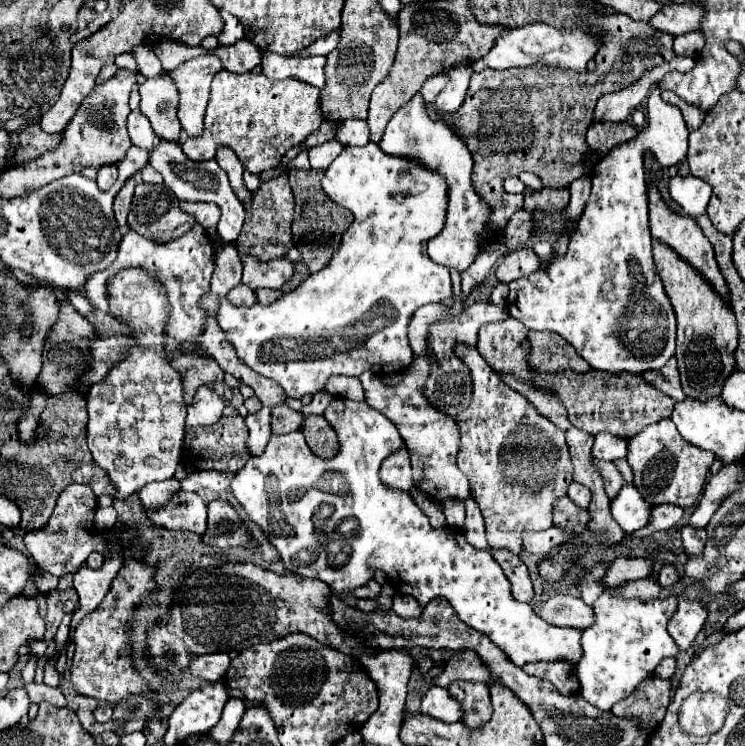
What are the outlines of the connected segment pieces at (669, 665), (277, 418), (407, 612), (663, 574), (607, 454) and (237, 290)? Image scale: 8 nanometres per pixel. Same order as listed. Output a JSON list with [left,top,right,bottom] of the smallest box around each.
[[655,657,675,679],[271,405,303,435],[393,595,421,619],[657,563,679,599],[593,433,627,461],[227,283,255,305]]

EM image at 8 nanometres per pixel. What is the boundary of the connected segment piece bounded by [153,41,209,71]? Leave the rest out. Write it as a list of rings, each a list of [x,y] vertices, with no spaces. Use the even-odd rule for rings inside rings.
[[[161,41],[153,47],[153,51],[161,59],[165,71],[173,71],[183,61],[209,53],[205,47],[189,47],[189,45],[181,45],[181,43],[173,43],[173,41]]]

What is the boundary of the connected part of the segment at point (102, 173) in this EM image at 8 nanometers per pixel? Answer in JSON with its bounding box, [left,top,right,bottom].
[97,165,117,191]

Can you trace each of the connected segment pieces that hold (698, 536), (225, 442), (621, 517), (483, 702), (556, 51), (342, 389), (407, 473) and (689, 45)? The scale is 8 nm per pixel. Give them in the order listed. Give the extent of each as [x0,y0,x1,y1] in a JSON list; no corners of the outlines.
[[681,527,705,555],[183,406,251,471],[611,483,653,535],[447,681,493,729],[473,23,599,73],[325,375,365,401],[379,443,413,491],[675,31,705,57]]

